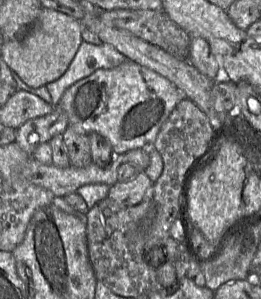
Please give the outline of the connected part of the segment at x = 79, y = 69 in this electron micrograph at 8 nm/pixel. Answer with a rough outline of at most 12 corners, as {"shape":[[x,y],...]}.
{"shape":[[82,41],[66,72],[46,85],[56,107],[70,86],[128,60],[110,44]]}

